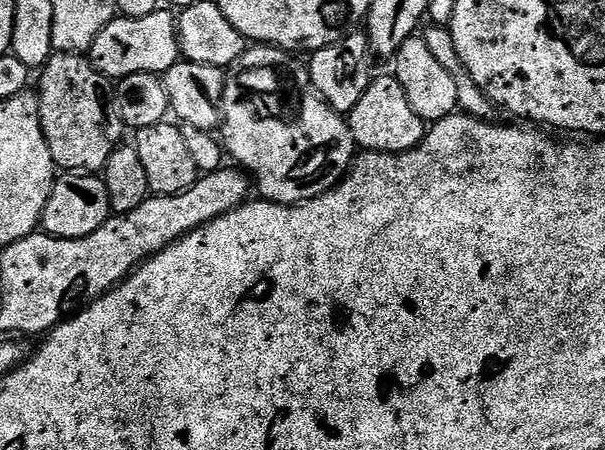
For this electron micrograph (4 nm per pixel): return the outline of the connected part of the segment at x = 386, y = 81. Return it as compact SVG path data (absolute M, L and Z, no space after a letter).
M386 73L379 77L371 78L364 97L352 109L348 116L350 132L355 144L363 152L375 151L381 155L403 155L413 147L422 144L422 139L428 130L428 124L416 117L412 105L408 105L408 97L404 93L404 85L394 78L393 74Z

